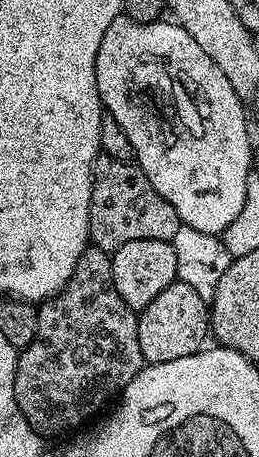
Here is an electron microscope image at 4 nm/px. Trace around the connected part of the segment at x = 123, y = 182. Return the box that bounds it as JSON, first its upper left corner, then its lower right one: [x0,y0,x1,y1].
[89,153,180,253]

